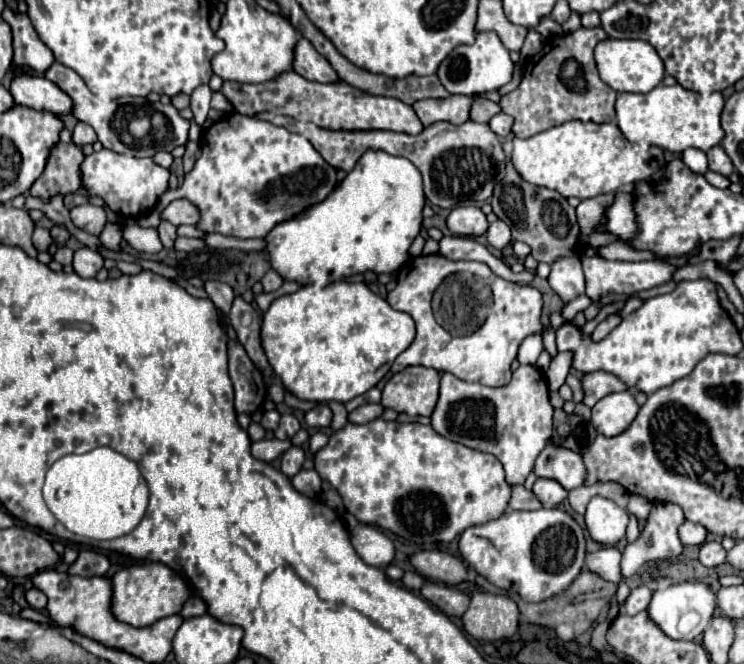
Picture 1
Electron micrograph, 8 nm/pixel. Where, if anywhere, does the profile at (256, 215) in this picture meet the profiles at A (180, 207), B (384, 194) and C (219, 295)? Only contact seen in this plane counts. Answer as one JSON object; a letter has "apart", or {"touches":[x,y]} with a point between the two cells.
{"A":{"touches":[189,202]},"B":{"touches":[302,210]},"C":"apart"}

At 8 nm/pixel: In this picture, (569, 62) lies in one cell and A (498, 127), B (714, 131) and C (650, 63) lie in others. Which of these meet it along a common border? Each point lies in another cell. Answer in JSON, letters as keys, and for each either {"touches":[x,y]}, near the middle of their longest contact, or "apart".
{"A":{"touches":[513,120]},"B":{"touches":[614,107]},"C":{"touches":[598,70]}}

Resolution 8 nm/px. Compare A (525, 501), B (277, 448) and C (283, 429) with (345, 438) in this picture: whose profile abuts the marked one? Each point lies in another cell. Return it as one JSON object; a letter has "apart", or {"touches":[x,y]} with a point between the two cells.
{"A":{"touches":[509,497]},"B":"apart","C":"apart"}

